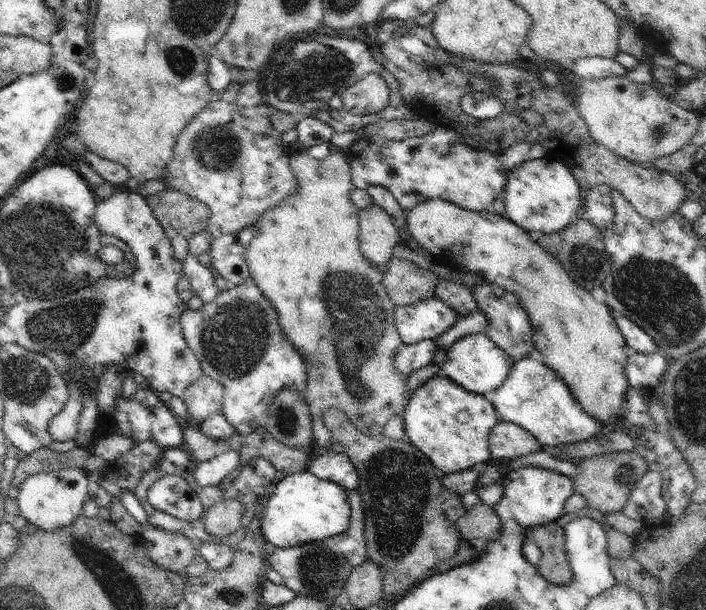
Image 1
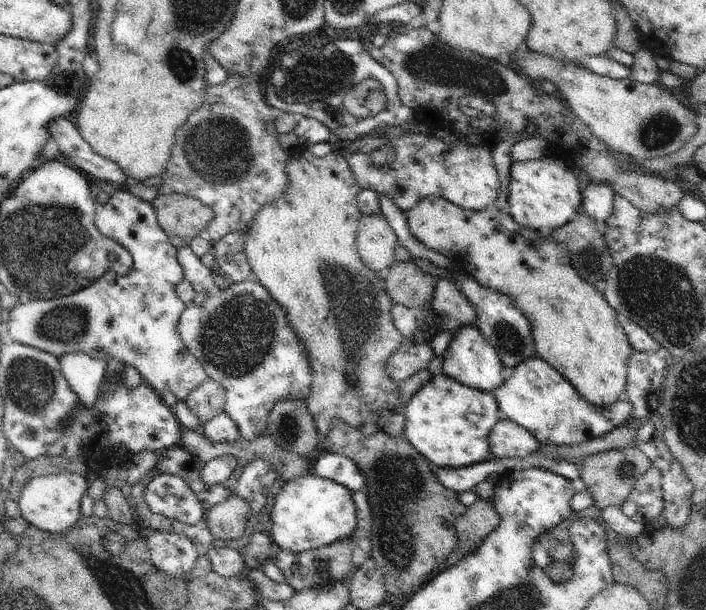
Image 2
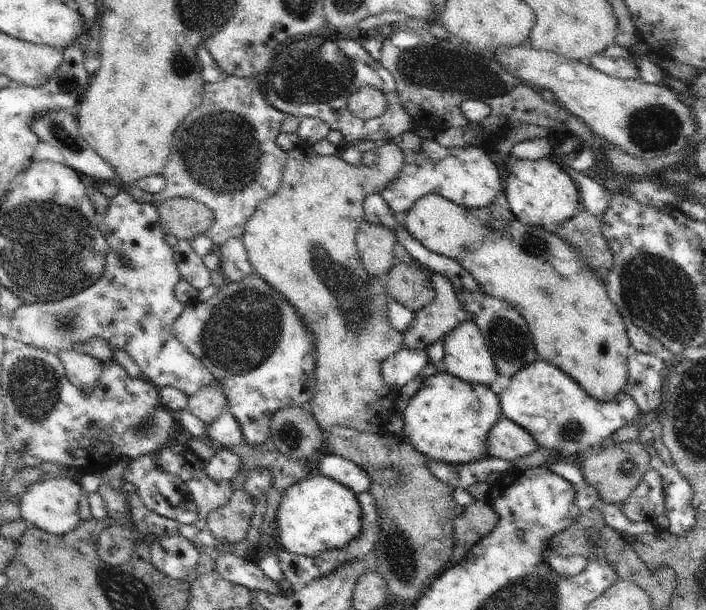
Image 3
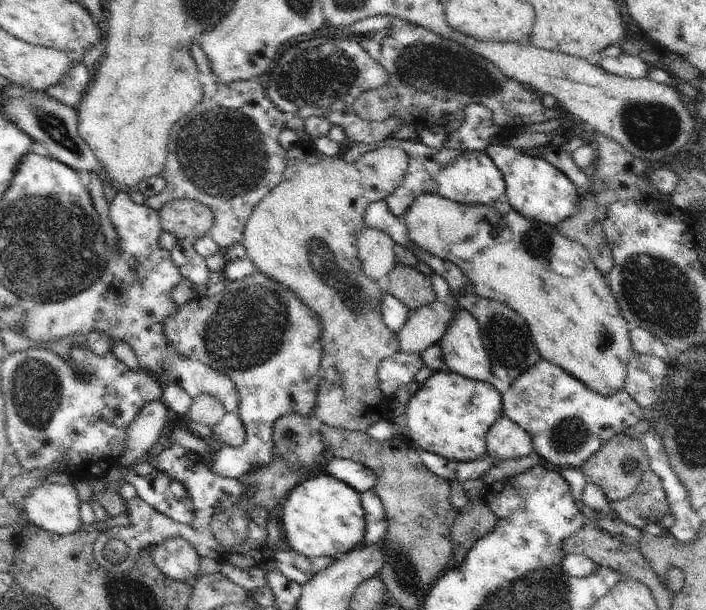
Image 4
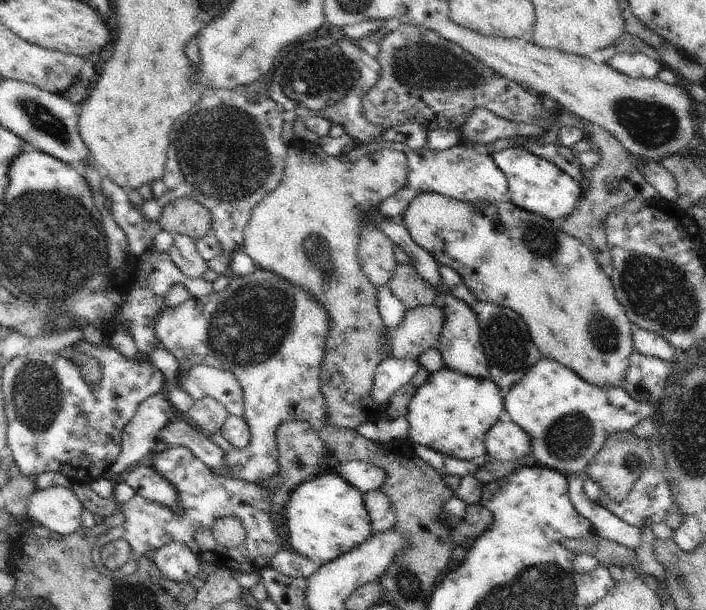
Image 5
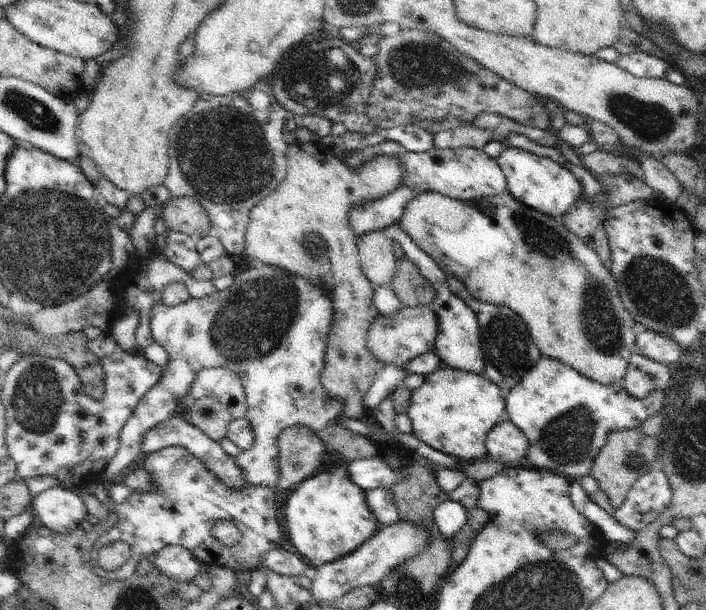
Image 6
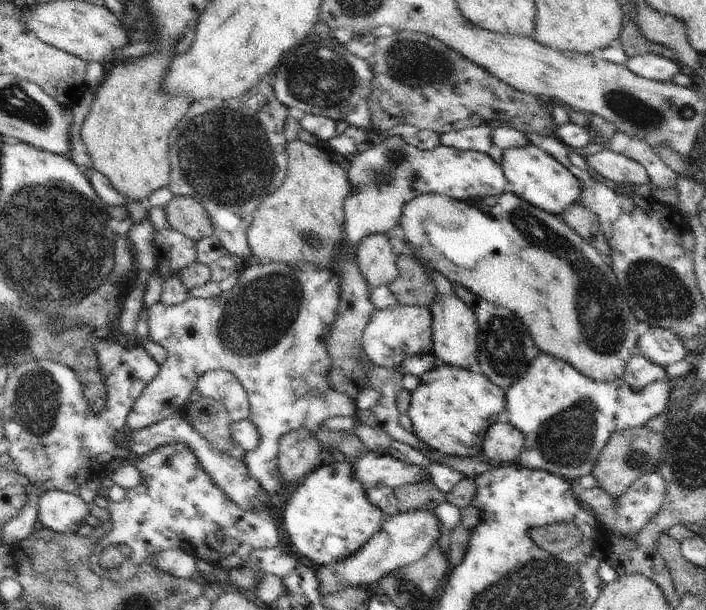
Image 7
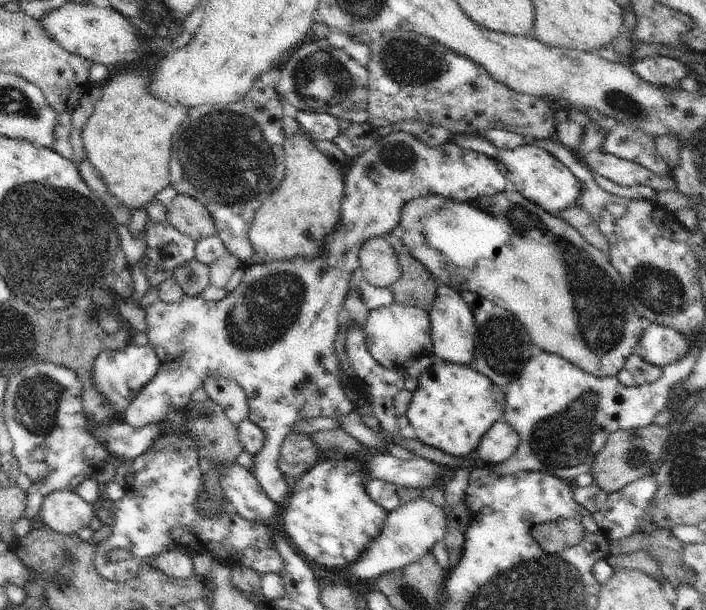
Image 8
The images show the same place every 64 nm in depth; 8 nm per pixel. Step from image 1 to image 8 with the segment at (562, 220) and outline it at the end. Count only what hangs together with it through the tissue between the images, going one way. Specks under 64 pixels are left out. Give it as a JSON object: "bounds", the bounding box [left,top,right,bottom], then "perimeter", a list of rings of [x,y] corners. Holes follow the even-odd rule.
{"bounds":[492,141,583,215],"perimeter":[[[526,141],[513,149],[496,149],[492,158],[504,164],[510,188],[520,192],[524,198],[541,206],[546,212],[557,215],[570,205],[578,203],[583,183],[572,174],[551,152],[536,143]]]}

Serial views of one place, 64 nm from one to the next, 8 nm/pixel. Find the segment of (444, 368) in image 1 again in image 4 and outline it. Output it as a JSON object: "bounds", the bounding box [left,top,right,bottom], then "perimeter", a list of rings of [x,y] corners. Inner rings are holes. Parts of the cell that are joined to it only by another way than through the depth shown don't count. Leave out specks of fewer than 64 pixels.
{"bounds":[437,307,492,382],"perimeter":[[[462,307],[452,317],[437,350],[448,370],[472,380],[492,382],[491,360],[482,342],[479,324]]]}

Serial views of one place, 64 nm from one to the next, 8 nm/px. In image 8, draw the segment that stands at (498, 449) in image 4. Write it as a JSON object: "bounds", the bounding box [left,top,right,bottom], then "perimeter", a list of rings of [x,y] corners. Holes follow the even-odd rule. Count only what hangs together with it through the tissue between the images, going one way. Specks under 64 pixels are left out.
{"bounds":[474,421,518,464],"perimeter":[[[496,421],[481,438],[474,457],[482,464],[501,463],[508,460],[518,448],[518,433],[504,421]]]}

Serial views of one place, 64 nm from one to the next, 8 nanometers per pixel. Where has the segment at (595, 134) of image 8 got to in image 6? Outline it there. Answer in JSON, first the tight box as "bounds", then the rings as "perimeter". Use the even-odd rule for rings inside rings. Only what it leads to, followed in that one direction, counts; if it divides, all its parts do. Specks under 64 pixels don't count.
{"bounds":[581,148,644,180],"perimeter":[[[599,148],[589,155],[582,155],[581,159],[584,168],[595,176],[606,173],[628,173],[642,180],[644,178],[643,166],[628,154]]]}

